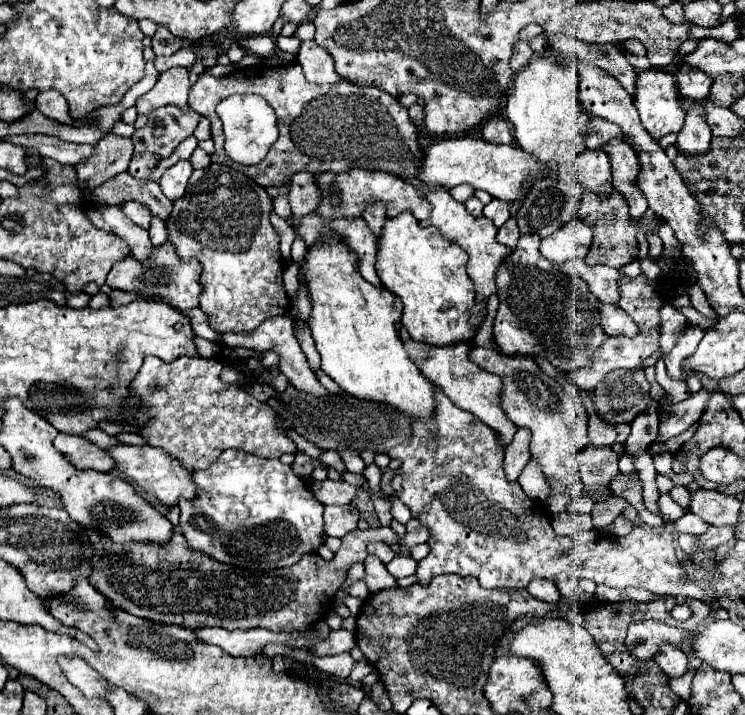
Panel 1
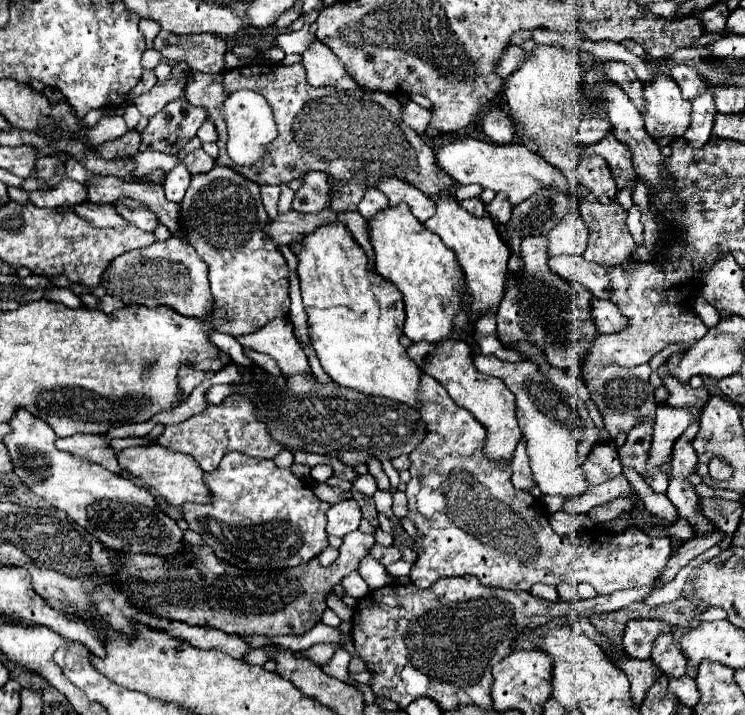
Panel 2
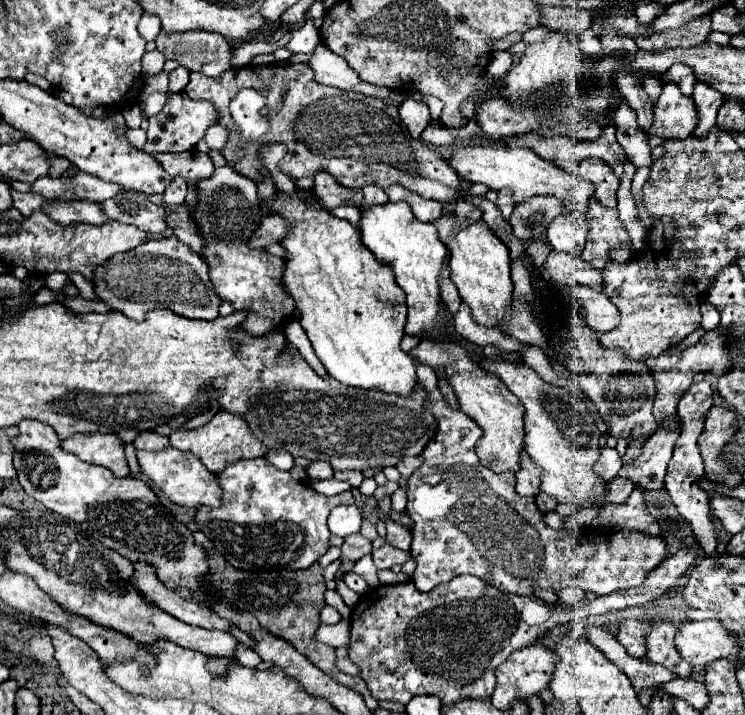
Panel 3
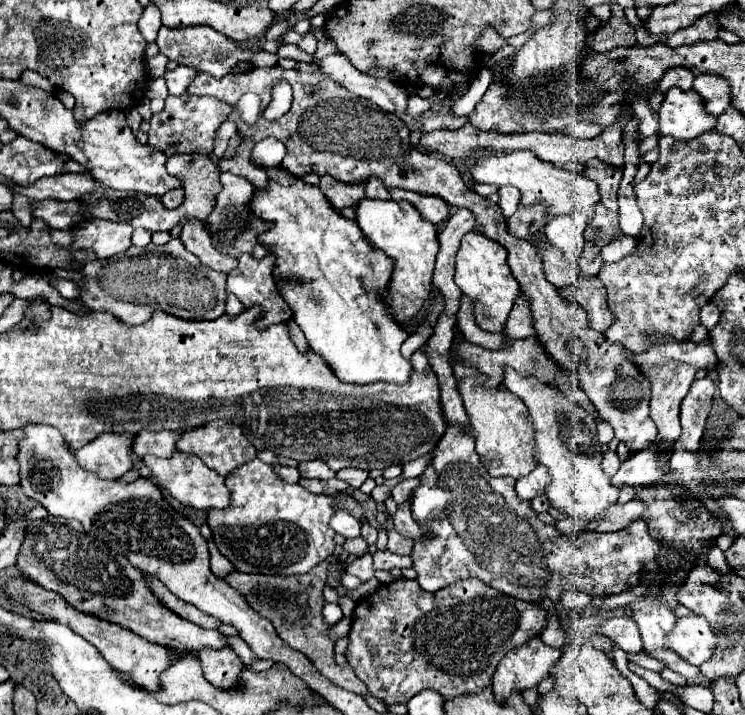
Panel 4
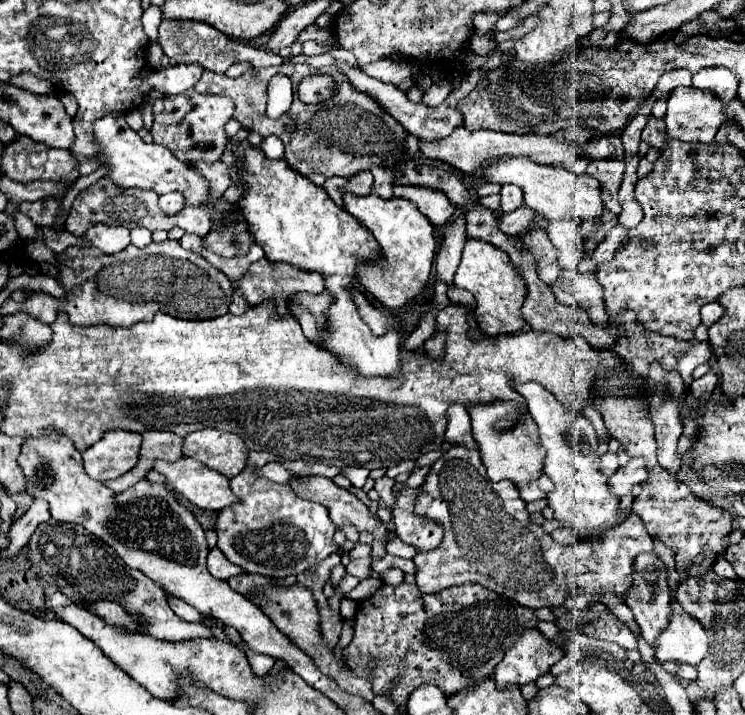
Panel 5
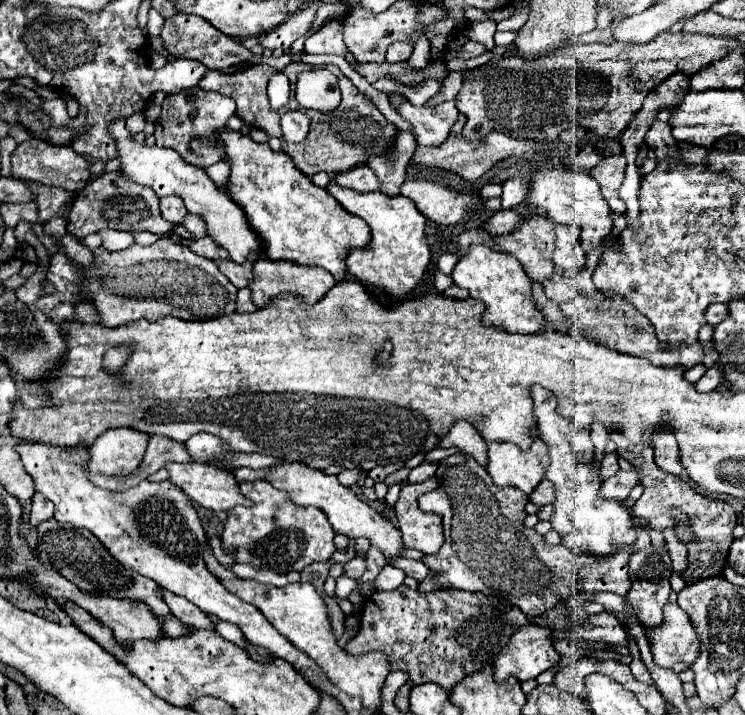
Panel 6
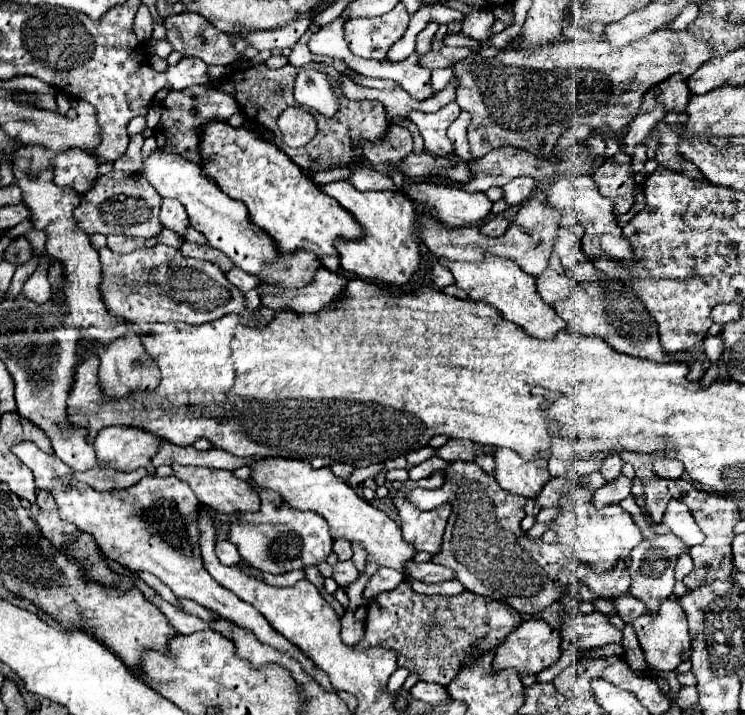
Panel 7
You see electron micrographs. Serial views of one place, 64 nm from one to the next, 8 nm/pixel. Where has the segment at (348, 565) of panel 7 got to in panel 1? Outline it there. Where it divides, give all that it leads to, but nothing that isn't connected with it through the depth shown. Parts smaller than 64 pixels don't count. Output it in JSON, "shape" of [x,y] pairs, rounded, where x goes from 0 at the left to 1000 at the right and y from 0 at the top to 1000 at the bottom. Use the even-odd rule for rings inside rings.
{"shape":[[[495,775],[489,785],[491,820],[499,828],[510,828],[510,825],[526,825],[534,822],[532,808],[518,797],[518,792],[510,786],[509,780]]]}

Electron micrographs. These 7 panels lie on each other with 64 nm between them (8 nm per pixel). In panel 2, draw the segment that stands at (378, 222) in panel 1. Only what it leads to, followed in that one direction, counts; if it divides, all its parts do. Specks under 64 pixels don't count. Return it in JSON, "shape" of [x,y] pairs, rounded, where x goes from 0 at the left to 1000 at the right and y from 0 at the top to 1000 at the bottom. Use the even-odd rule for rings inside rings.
{"shape":[[[494,263],[489,280],[483,283],[483,299],[491,308],[502,308],[502,302],[515,291],[521,291],[521,277],[513,269],[505,269],[505,263]]]}

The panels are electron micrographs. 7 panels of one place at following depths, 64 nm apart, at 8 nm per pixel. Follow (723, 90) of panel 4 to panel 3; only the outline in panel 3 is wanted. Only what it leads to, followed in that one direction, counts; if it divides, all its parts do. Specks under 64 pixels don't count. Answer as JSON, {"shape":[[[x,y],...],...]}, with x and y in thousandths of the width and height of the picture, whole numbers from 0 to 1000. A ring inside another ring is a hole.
{"shape":[[[937,115],[932,123],[932,143],[934,143],[934,154],[937,154],[937,176],[929,190],[942,196],[961,176],[961,157],[966,151],[966,145],[972,143],[972,134],[966,129],[956,129],[956,123],[950,123],[950,117]]]}

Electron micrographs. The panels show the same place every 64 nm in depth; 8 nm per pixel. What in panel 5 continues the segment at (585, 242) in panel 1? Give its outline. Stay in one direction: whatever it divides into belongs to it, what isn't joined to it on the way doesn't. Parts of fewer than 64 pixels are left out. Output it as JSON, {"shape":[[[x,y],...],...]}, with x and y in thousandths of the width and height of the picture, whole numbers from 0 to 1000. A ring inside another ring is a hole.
{"shape":[[[746,308],[733,316],[736,333],[749,350],[752,372],[768,378],[779,369],[784,355],[784,336],[779,330],[779,316],[770,308]]]}

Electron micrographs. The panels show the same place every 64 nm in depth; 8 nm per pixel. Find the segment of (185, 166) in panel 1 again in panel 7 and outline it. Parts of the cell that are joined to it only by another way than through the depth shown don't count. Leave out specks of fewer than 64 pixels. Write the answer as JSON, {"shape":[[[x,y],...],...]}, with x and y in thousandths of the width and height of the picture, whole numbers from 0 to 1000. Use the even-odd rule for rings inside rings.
{"shape":[[[223,277],[223,280],[217,283],[215,310],[217,310],[223,319],[228,319],[228,322],[234,322],[234,324],[239,324],[239,327],[244,330],[244,327],[250,324],[250,319],[252,319],[252,299],[250,299],[244,283],[231,280],[231,277]]]}

